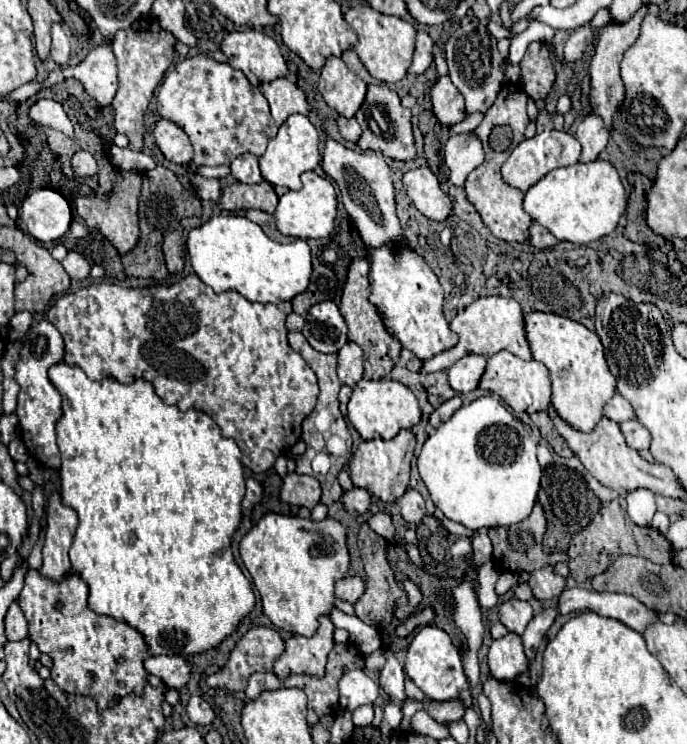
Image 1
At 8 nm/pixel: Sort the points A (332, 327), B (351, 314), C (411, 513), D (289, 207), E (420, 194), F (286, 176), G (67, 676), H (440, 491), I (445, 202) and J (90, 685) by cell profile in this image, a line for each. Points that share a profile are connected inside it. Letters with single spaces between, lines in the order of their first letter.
A
B
C
D
E I
F
G J
H

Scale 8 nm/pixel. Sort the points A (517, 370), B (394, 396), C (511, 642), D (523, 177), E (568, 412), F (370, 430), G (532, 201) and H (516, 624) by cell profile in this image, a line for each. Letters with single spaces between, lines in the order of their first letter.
A
B F
C
D
E
G
H

